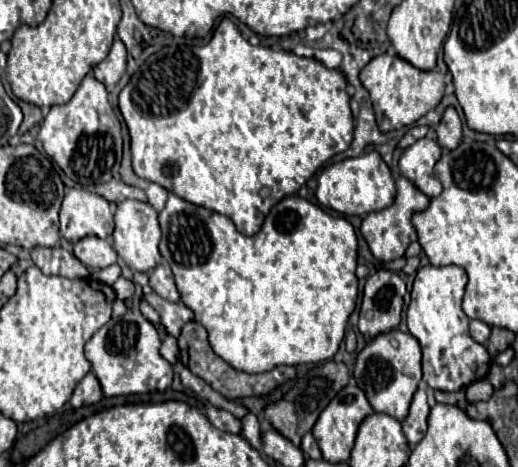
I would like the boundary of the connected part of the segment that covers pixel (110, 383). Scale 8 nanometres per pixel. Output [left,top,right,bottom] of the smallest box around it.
[85,312,173,396]

